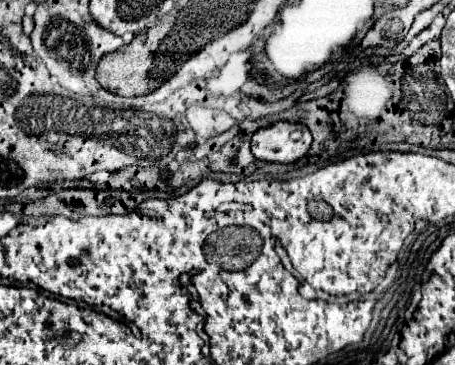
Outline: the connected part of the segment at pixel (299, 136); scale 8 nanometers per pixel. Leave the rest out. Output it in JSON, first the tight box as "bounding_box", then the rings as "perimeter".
{"bounding_box":[252,122,312,162],"perimeter":[[[272,122],[252,136],[252,154],[266,162],[296,162],[312,144],[312,134],[302,122]]]}

